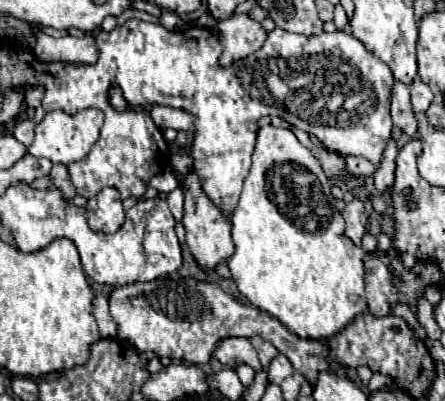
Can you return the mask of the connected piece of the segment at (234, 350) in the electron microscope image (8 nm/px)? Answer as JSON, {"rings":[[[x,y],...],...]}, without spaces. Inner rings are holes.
{"rings":[[[229,337],[219,341],[215,357],[225,365],[225,367],[239,367],[239,363],[247,363],[249,367],[253,367],[255,371],[261,369],[261,363],[257,359],[257,351],[253,349],[249,339],[241,339],[241,337]]]}

